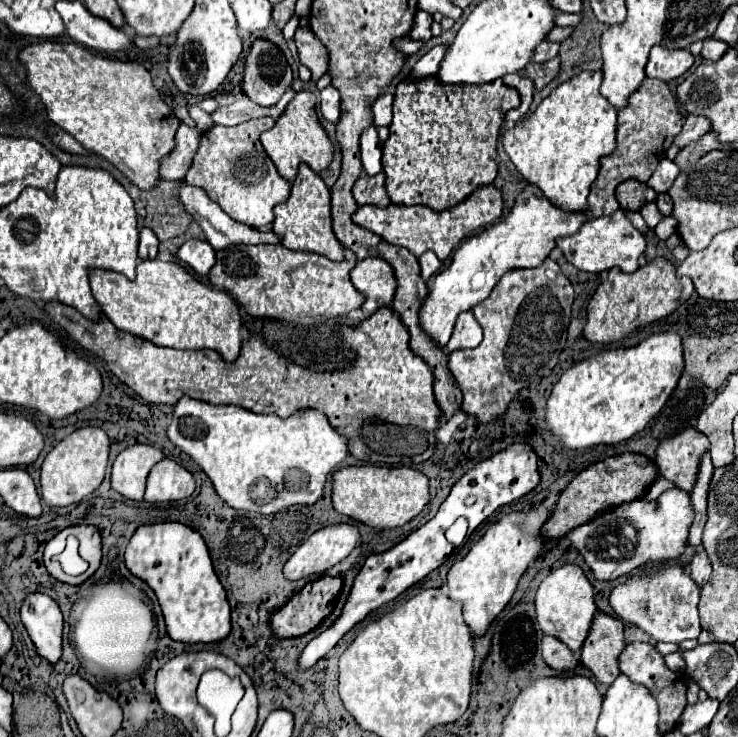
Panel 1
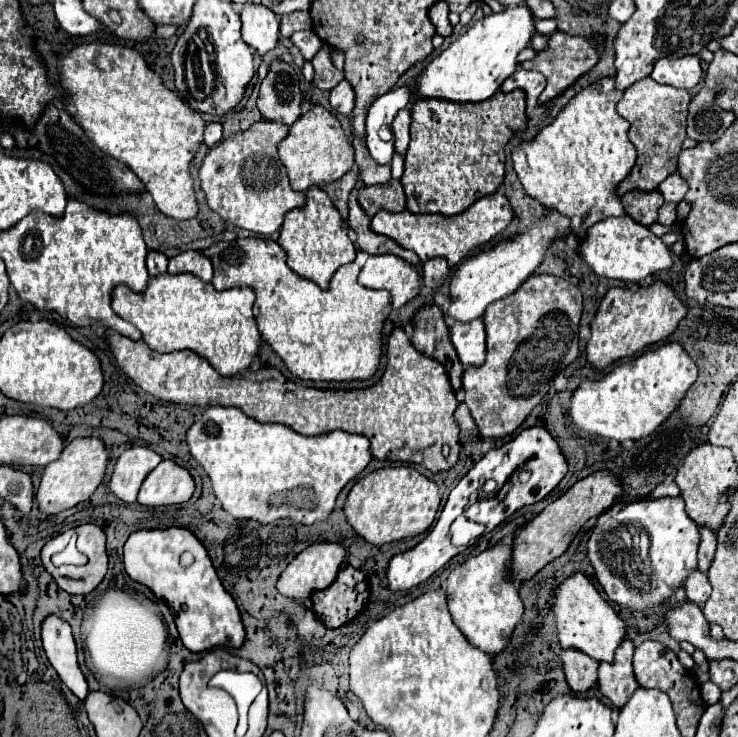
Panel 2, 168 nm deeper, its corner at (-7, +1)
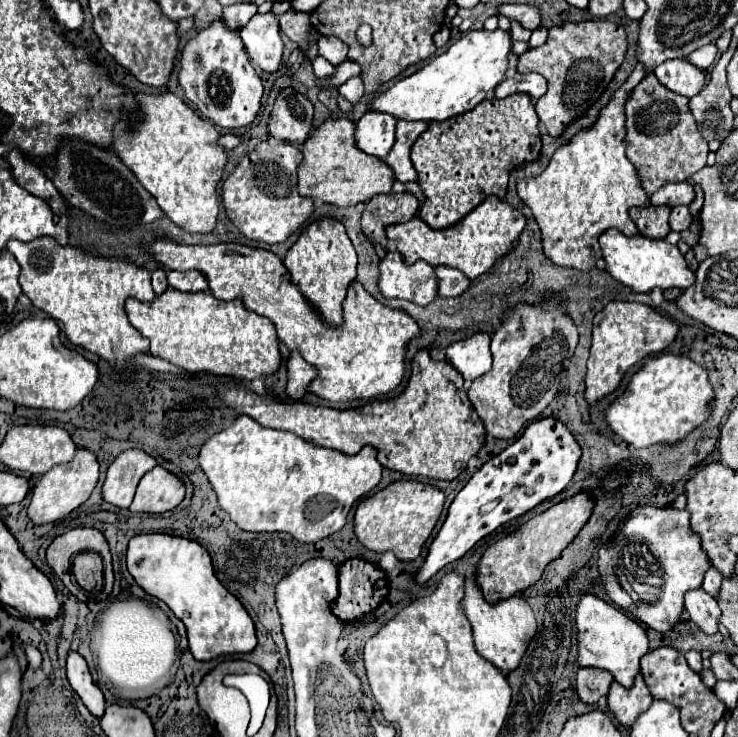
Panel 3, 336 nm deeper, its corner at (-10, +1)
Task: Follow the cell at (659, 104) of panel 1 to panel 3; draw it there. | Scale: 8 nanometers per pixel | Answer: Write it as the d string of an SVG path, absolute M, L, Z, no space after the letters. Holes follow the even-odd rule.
M646 75L634 87L624 109L628 129L628 159L636 165L646 195L656 193L670 181L684 181L706 165L708 141L698 133L694 125L688 99L660 85L656 75ZM648 87L652 87L652 93L646 91Z

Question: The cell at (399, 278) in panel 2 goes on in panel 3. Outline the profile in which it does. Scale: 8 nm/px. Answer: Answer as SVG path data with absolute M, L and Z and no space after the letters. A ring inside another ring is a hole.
M388 251L378 267L378 289L386 299L406 299L428 305L436 297L434 267L426 261L408 265L398 251Z

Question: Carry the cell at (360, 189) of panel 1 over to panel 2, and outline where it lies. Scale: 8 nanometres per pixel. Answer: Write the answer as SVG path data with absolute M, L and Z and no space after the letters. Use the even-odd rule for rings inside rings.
M389 181L385 185L371 185L359 191L359 205L365 209L367 217L373 217L379 211L399 213L405 209L405 193L399 181Z

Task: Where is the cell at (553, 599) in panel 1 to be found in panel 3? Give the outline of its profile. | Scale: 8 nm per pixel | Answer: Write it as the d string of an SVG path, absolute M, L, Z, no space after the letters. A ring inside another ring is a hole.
M584 593L576 605L576 627L578 627L578 665L580 667L602 667L614 675L624 687L630 687L638 669L640 657L648 651L646 631L628 617L622 609L598 599L592 593Z

